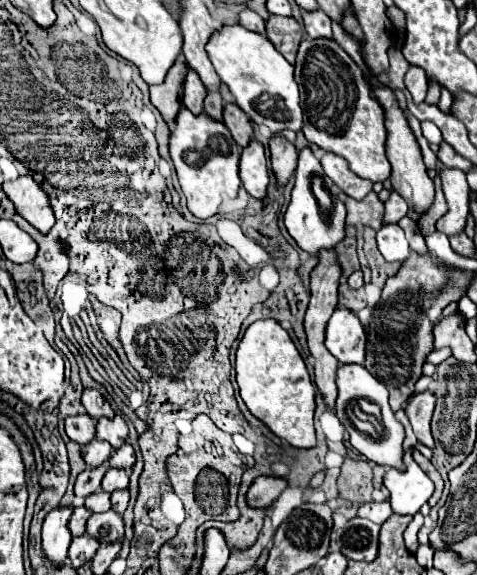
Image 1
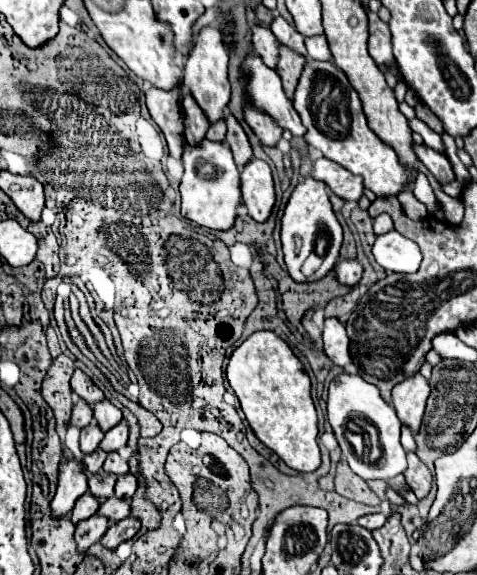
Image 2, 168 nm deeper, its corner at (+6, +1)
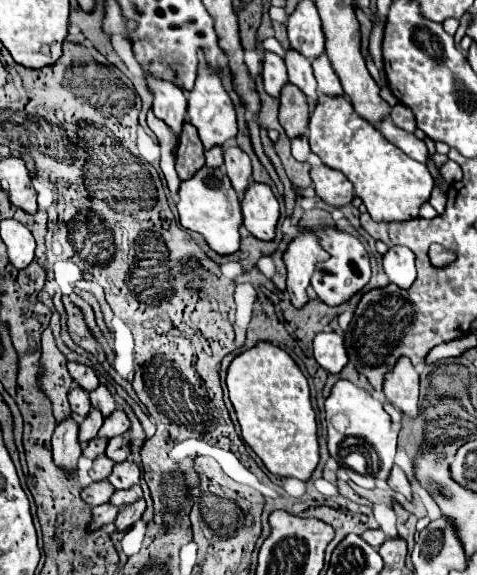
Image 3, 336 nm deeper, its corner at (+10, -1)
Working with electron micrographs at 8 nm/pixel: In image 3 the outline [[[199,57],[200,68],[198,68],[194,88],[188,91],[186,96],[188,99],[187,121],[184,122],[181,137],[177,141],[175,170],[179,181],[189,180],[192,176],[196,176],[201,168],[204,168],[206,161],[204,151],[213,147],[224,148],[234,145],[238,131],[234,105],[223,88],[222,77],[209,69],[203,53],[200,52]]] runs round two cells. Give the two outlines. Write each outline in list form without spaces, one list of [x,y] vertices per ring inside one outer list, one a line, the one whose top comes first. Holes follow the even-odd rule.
[[[200,52],[199,57],[200,68],[198,68],[194,88],[192,91],[188,91],[186,96],[188,99],[187,121],[197,129],[204,151],[213,147],[229,147],[236,143],[235,138],[238,131],[234,105],[229,94],[223,88],[222,77],[209,69],[203,53]]]
[[[188,121],[184,122],[181,137],[177,143],[175,170],[179,181],[189,180],[204,168],[206,159],[197,129],[188,124]]]

